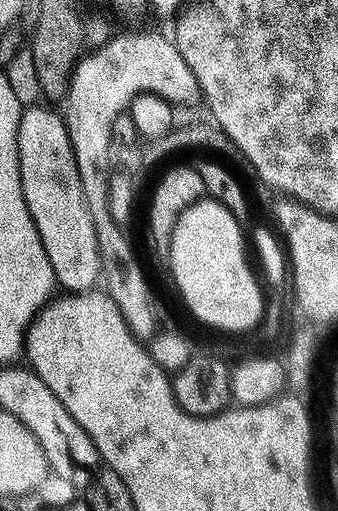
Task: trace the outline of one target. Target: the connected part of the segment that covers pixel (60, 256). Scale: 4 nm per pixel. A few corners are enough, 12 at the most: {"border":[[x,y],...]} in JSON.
{"border":[[27,106],[17,129],[24,203],[55,282],[102,272],[65,118]]}

